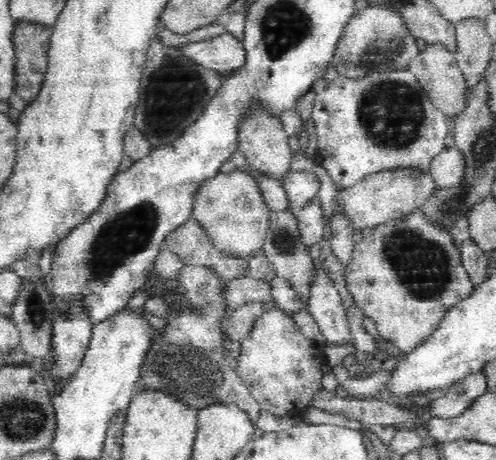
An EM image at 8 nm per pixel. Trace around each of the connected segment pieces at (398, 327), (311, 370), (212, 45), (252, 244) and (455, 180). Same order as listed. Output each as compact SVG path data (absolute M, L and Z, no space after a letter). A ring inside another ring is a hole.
M423 208L414 209L398 220L381 221L374 226L370 236L353 241L351 255L344 267L344 284L353 304L373 321L382 338L392 341L403 354L424 344L448 311L466 300L475 287L463 265L461 250L452 231L442 221L429 217Z
M269 304L254 320L246 336L236 342L237 365L235 371L240 375L251 395L260 403L261 409L276 416L284 416L298 408L308 407L315 392L321 390L322 376L326 360L322 345L308 339L294 322L293 313L278 309Z
M228 32L182 47L188 57L199 65L214 69L223 75L248 64L248 52L241 40Z
M240 168L230 169L228 172L218 169L212 176L204 177L192 193L189 218L196 221L207 234L210 242L221 251L231 253L237 257L248 258L254 250L263 246L264 237L268 234L271 224L271 210L264 200L260 178Z
M445 147L429 164L438 188L456 187L463 184L467 172L466 155L458 147Z

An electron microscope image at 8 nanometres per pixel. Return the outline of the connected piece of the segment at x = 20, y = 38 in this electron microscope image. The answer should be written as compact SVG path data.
M18 20L13 25L12 81L14 92L28 102L40 92L47 67L48 39L53 27L34 21Z

